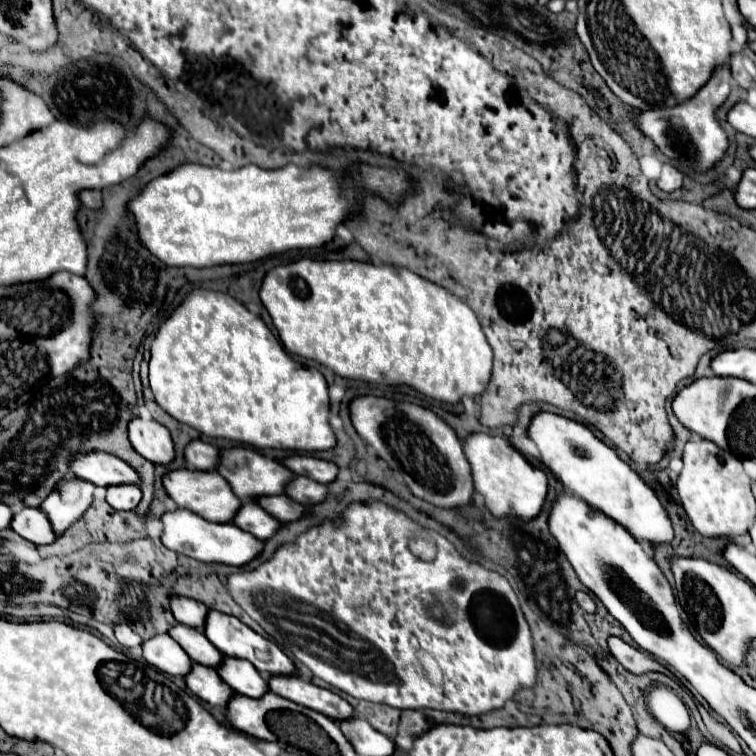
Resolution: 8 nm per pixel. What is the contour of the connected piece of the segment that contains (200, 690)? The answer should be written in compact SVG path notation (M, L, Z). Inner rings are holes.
M193 663L193 671L185 677L185 681L191 693L209 705L227 707L233 697L233 689L223 683L217 671L209 671L209 667L197 667Z

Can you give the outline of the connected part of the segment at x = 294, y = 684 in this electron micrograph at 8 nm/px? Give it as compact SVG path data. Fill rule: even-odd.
M271 677L269 687L275 695L281 695L281 697L285 697L297 705L309 707L313 711L319 711L333 721L347 721L355 715L353 707L345 699L341 699L339 695L335 695L327 689L311 685L311 683L303 681L301 677L293 677L293 679Z

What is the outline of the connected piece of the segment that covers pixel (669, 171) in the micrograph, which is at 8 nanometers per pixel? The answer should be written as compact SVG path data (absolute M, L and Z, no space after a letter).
M665 163L661 177L657 179L657 187L665 193L673 193L675 189L679 189L683 185L683 175L681 171L673 165L673 163Z

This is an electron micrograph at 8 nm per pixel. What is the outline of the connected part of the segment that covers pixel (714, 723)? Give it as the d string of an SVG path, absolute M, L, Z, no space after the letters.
M703 709L701 717L703 717L705 727L711 731L711 735L713 735L715 739L719 739L719 741L721 741L723 745L727 745L731 751L735 751L735 753L743 753L739 741L735 739L735 735L733 735L733 733L731 733L723 723L721 723L721 721L717 721L713 715L709 715L707 709Z

